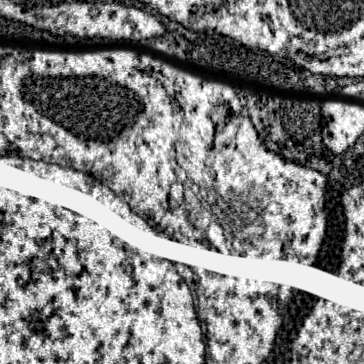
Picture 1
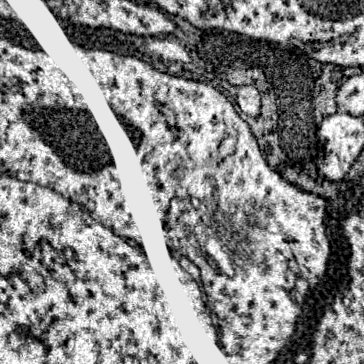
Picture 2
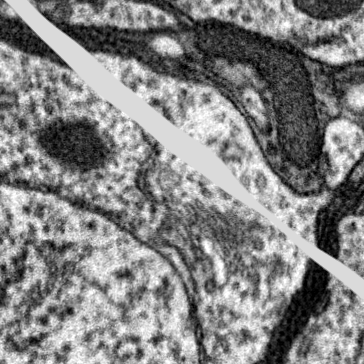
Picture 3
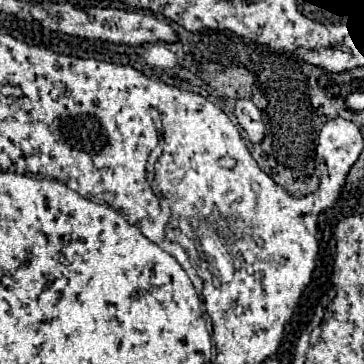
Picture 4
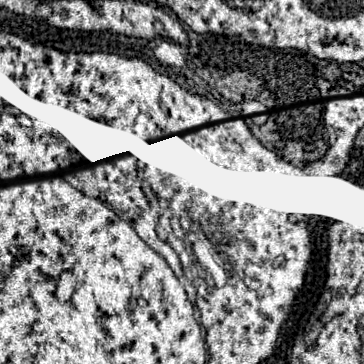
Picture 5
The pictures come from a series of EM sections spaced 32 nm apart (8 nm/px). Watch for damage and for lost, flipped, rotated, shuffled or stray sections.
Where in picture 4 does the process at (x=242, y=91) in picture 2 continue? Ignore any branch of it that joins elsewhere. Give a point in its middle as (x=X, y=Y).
(x=246, y=113)

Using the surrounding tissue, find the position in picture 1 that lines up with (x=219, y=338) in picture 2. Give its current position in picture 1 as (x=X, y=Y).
(x=207, y=349)

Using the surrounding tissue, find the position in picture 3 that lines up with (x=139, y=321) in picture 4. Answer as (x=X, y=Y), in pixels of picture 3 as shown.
(x=133, y=330)

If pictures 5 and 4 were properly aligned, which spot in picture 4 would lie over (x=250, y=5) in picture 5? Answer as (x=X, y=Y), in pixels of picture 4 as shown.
(x=244, y=1)

